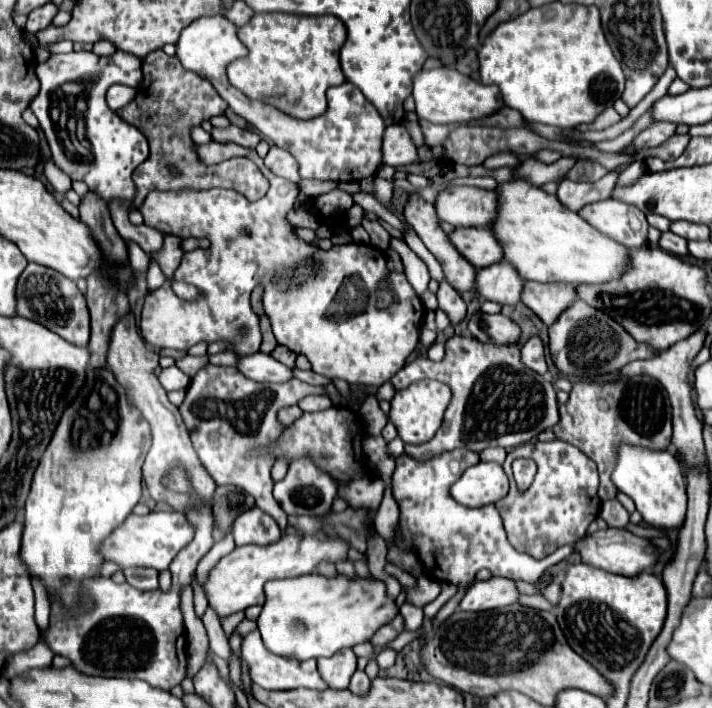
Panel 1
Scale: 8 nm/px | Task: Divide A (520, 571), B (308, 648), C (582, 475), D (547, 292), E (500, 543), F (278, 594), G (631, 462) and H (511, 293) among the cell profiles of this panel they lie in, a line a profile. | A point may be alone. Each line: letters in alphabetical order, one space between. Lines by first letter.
A E
B F
C
D
G
H

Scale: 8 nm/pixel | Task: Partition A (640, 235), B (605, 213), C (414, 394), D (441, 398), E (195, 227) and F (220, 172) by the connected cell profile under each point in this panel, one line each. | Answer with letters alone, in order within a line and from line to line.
A B
C D
E
F

